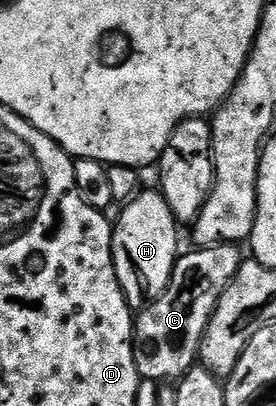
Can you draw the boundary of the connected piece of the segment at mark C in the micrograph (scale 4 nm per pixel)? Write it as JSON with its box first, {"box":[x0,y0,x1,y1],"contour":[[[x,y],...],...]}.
{"box":[134,244,245,382],"contour":[[[212,244],[194,250],[196,252],[184,251],[180,255],[173,266],[169,286],[152,304],[138,309],[134,317],[135,361],[144,380],[175,382],[196,367],[209,318],[221,294],[225,294],[225,286],[231,284],[245,259],[244,253],[239,253],[239,244]]]}

